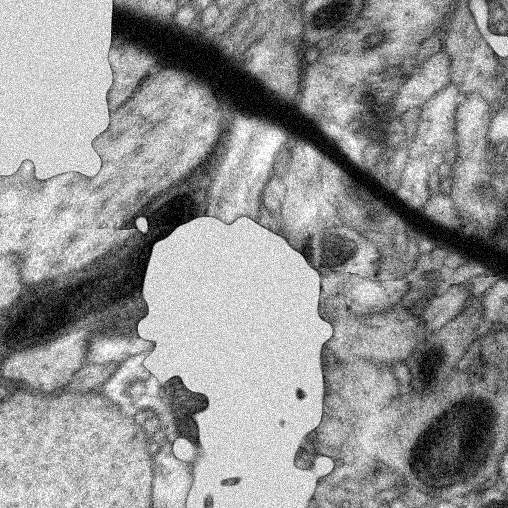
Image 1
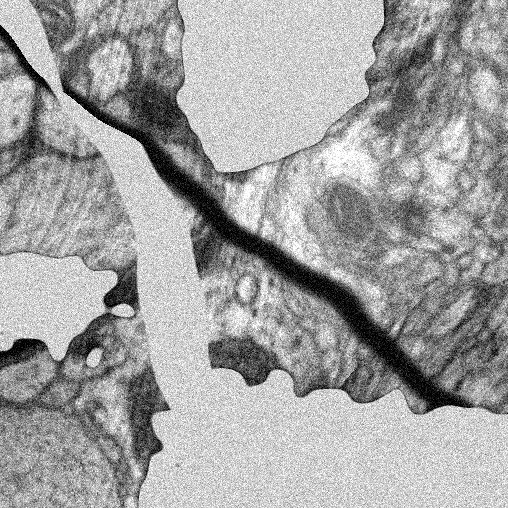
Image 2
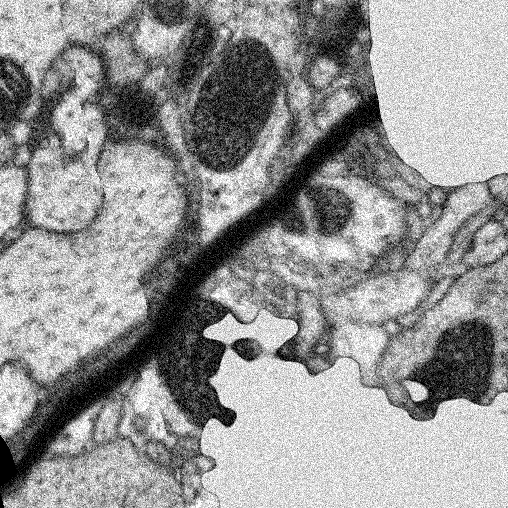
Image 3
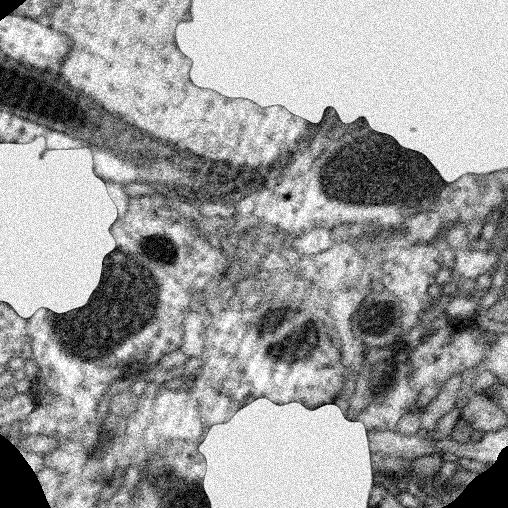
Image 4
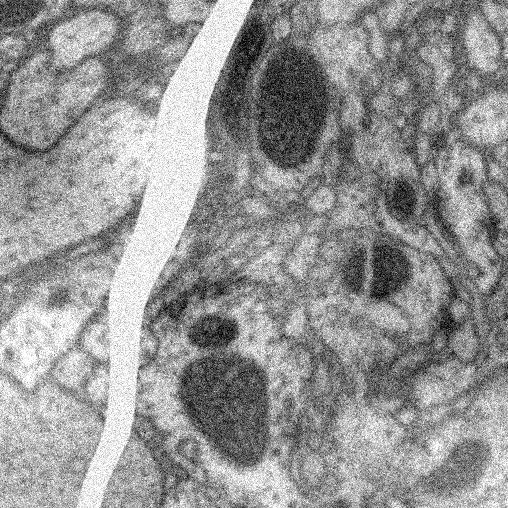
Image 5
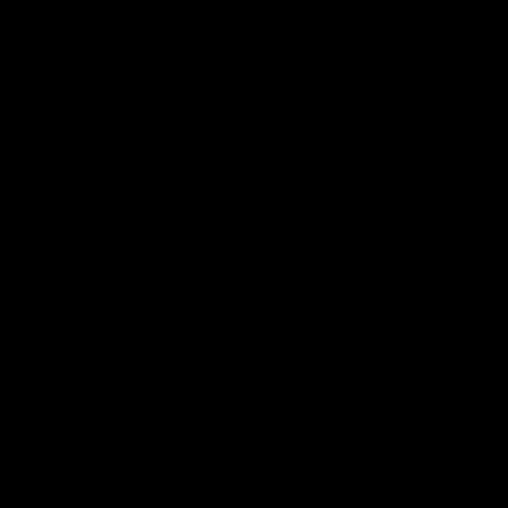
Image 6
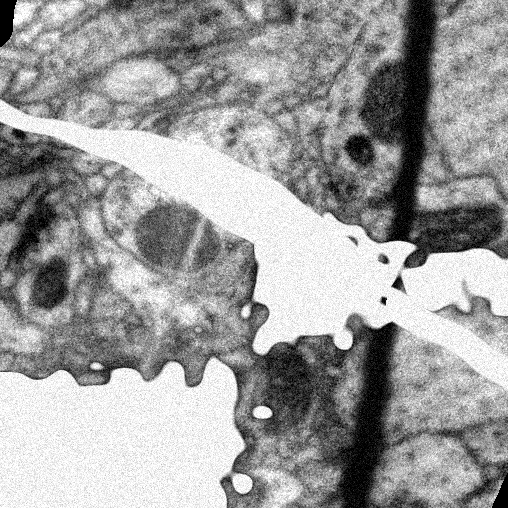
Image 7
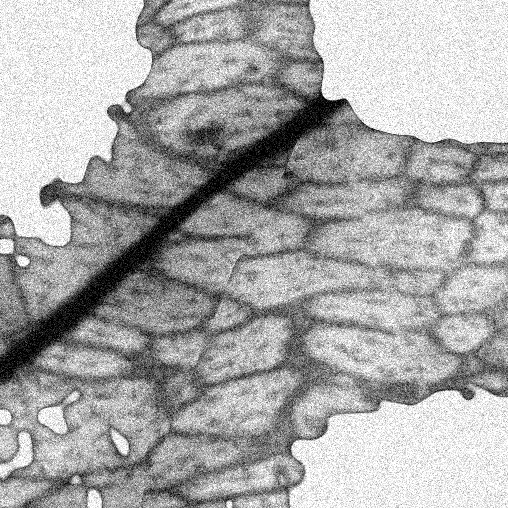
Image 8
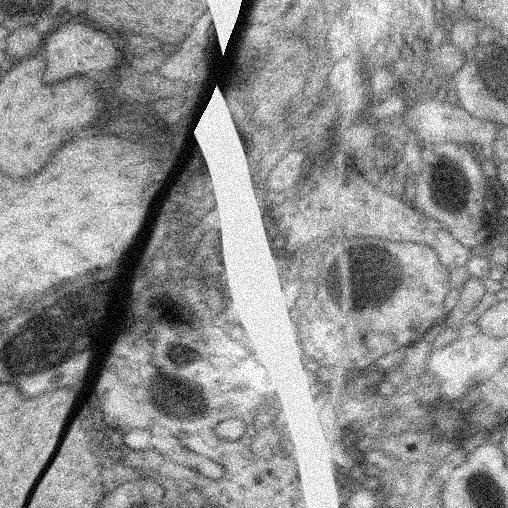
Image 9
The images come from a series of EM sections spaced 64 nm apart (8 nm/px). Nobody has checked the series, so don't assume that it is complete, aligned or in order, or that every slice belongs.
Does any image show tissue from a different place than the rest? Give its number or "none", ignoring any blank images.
8

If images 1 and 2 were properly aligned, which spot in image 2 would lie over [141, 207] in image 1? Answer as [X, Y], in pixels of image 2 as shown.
[129, 264]

